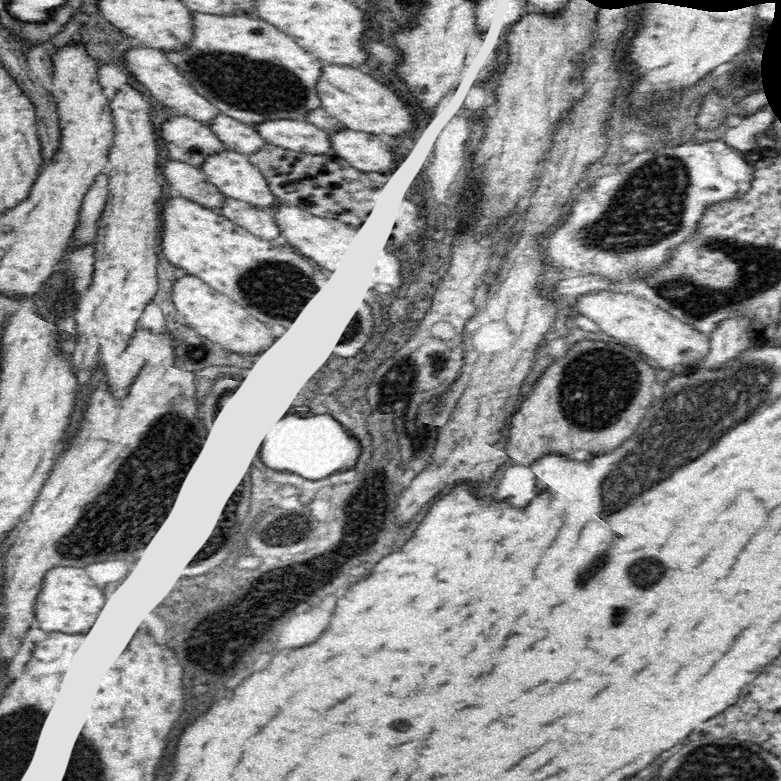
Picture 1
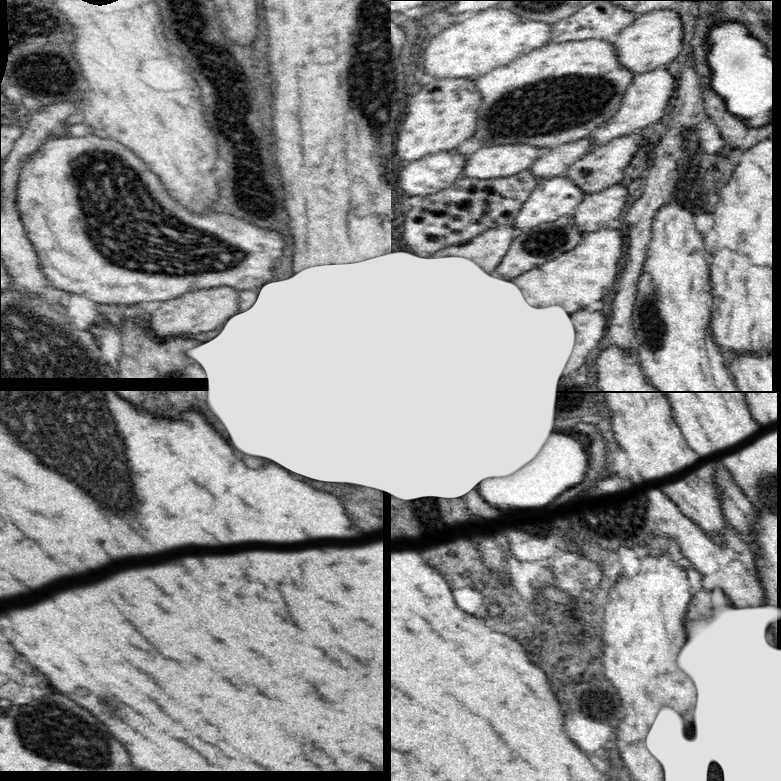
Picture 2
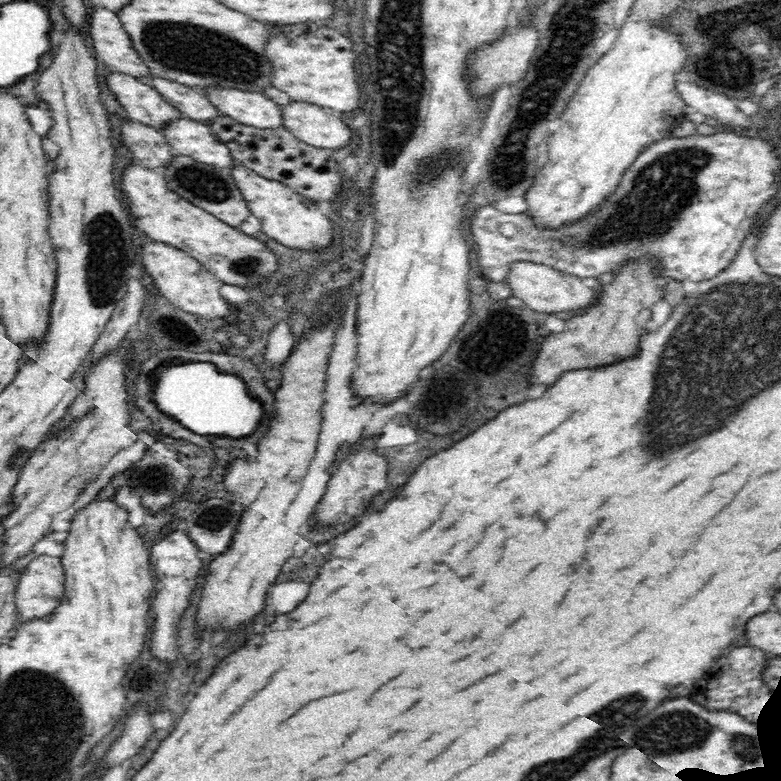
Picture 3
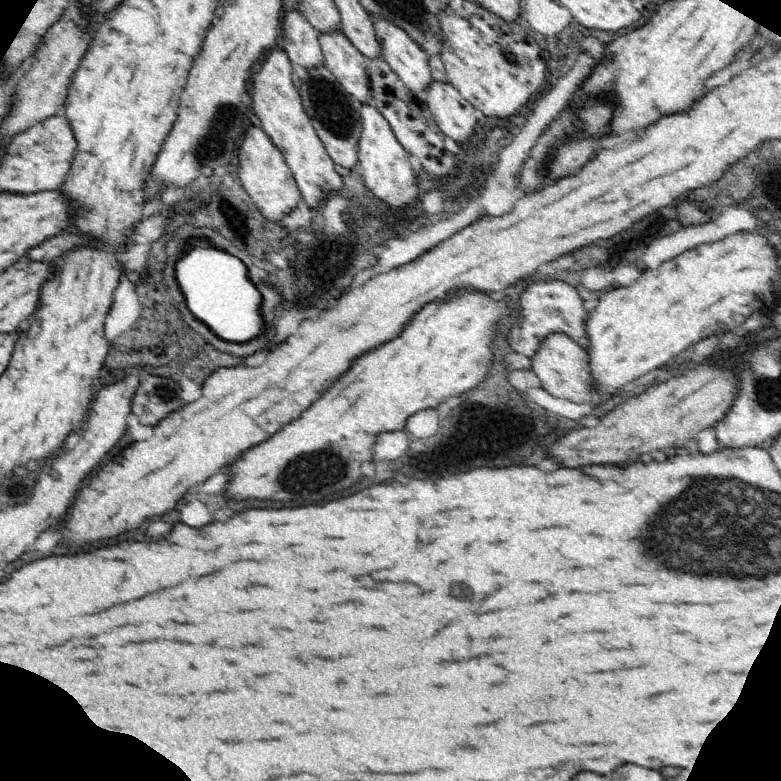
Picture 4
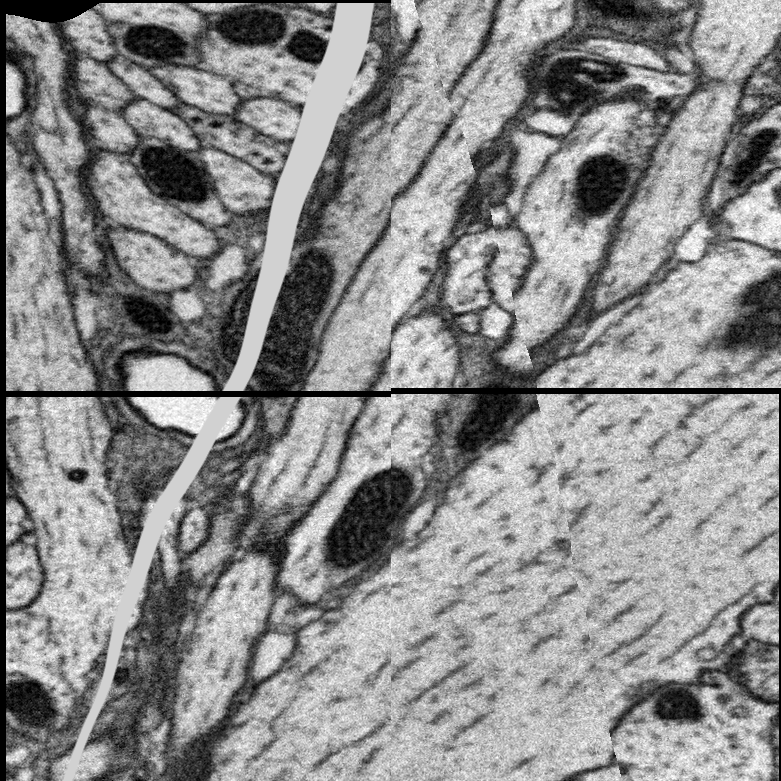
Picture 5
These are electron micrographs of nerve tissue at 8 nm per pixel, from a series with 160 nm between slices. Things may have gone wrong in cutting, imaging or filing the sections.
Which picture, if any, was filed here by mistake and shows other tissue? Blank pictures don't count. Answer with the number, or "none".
none

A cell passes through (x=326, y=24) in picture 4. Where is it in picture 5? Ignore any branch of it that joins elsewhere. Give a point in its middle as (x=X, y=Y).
(x=93, y=80)

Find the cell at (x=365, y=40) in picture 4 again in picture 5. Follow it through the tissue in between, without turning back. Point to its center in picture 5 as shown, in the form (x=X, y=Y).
(x=145, y=86)

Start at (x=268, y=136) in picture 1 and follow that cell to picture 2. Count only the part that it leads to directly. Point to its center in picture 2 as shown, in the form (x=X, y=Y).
(x=488, y=163)

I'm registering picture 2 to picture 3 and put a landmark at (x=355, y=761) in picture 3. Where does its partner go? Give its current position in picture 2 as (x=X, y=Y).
(x=397, y=772)

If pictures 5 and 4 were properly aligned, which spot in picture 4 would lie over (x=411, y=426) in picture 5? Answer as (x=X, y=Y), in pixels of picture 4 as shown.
(x=392, y=416)

